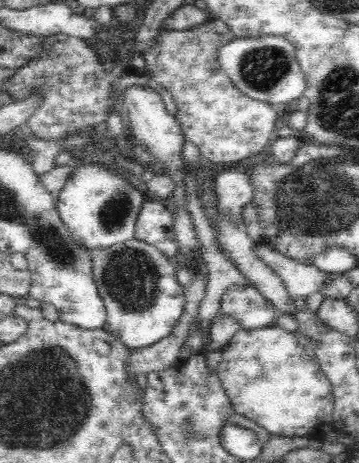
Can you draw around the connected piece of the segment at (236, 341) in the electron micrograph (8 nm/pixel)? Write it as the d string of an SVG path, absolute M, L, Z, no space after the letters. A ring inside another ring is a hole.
M276 324L266 328L241 328L223 347L222 359L217 366L222 387L226 389L234 411L272 436L295 438L330 432L334 422L331 384L320 370L315 350L316 344L300 330L289 332Z

